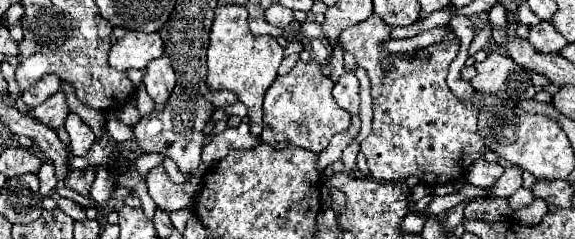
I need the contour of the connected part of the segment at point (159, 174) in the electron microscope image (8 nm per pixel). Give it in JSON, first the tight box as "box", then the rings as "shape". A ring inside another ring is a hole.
{"box":[147,166,201,214],"shape":[[[157,166],[147,174],[147,188],[157,208],[171,214],[175,210],[189,208],[197,200],[197,194],[201,190],[201,178],[193,176],[183,184],[175,184],[169,180],[165,168]]]}

